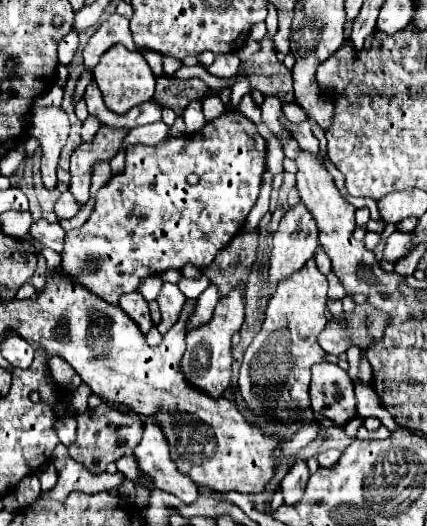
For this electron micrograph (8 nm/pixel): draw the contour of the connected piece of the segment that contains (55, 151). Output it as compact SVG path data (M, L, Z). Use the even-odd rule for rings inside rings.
M35 107L29 133L39 139L43 149L41 175L48 189L57 187L57 161L69 135L69 119L61 107Z

